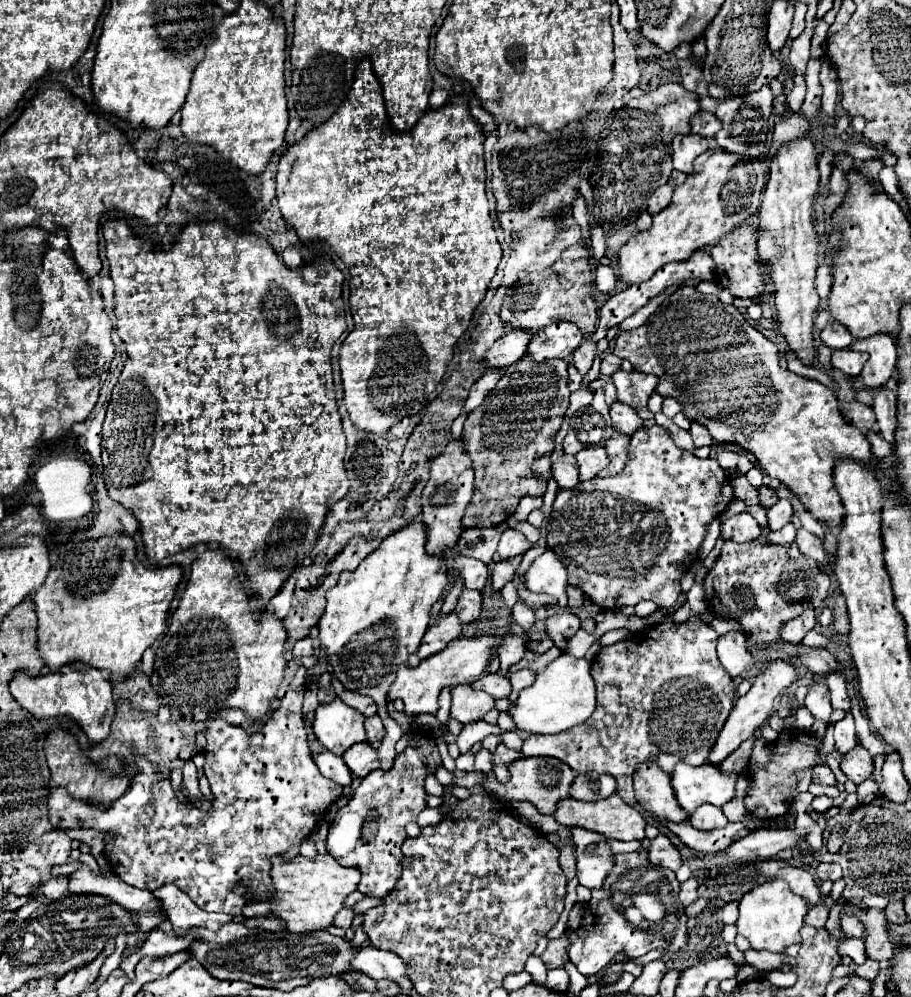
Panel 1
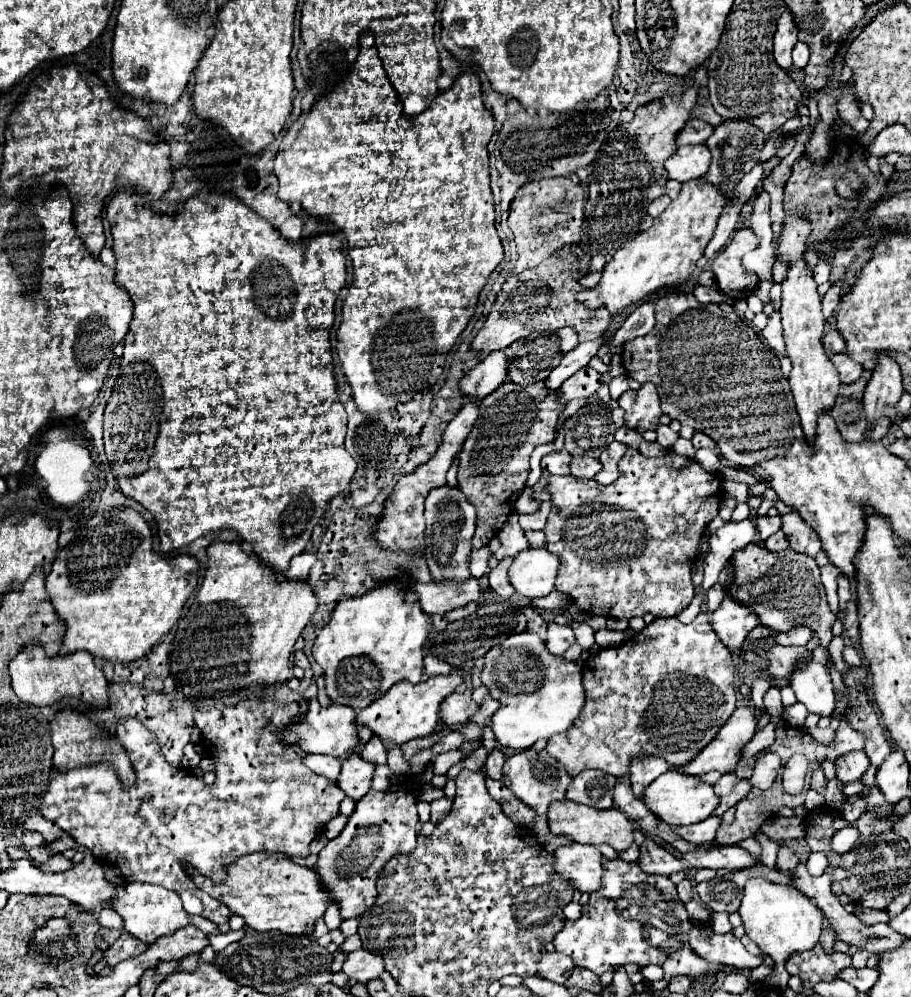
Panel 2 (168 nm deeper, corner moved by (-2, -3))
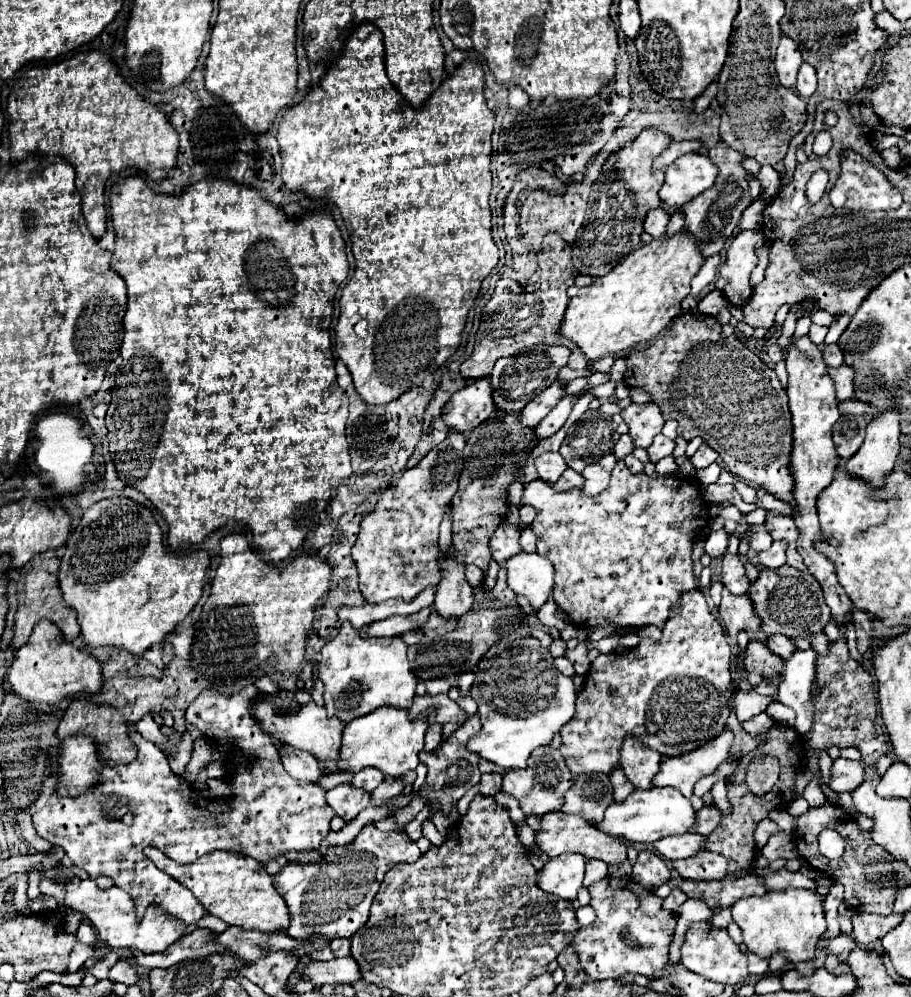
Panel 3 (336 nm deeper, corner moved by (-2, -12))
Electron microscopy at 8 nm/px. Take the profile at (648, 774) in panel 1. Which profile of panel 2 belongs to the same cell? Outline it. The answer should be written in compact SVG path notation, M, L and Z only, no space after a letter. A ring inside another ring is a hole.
M635 757L631 761L631 769L629 769L629 779L631 779L631 787L633 793L637 797L643 795L643 791L663 773L667 773L671 769L671 765L665 759L655 759L655 757Z

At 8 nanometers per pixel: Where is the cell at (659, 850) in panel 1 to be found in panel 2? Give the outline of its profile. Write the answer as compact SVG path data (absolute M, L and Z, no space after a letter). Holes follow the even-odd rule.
M645 839L639 847L639 865L649 875L671 875L681 871L681 861L657 845L653 839Z

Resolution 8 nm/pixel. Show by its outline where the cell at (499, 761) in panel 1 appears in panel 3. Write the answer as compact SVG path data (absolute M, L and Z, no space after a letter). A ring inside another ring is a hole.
M489 772L481 776L481 786L479 786L479 794L483 796L495 796L497 792L501 792L501 780L503 776L499 772Z

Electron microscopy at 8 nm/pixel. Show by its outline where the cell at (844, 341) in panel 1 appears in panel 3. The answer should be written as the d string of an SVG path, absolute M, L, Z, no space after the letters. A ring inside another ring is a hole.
M825 344L823 346L823 360L827 366L841 366L843 364L843 352L837 344Z

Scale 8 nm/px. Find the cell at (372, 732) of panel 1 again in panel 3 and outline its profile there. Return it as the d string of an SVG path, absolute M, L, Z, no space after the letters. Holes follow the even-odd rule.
M363 768L363 770L359 770L359 772L353 776L355 786L365 788L367 792L371 792L373 788L377 788L381 780L383 780L383 772L377 770L377 768Z

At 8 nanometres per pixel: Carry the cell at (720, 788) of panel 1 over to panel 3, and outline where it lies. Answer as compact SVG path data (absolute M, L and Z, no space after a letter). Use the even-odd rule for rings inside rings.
M651 788L651 790L633 790L633 794L623 802L613 802L603 820L595 822L599 830L609 836L629 840L629 842L657 842L665 836L679 836L691 832L697 826L697 812L691 802L675 788Z

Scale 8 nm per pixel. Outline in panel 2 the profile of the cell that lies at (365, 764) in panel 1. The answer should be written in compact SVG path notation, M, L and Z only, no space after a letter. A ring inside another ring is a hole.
M353 755L347 761L343 761L343 769L335 783L347 797L351 797L353 801L359 801L363 795L367 795L371 787L373 771L375 771L375 765L363 761L359 755Z

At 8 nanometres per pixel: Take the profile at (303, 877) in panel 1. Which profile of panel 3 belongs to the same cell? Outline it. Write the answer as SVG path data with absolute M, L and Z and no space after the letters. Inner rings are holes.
M147 848L145 854L159 870L167 872L179 884L189 888L213 916L221 918L229 926L257 930L263 934L285 932L289 928L289 908L273 886L273 876L267 874L257 860L251 860L249 856L235 856L235 852L211 852L193 864L179 864L155 848Z

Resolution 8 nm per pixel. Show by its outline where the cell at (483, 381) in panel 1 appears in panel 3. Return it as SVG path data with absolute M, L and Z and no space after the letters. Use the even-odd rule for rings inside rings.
M457 430L449 432L449 436L415 468L395 480L379 498L375 510L363 518L351 556L357 564L359 586L367 602L377 604L391 598L403 598L409 602L421 590L439 582L439 572L435 572L435 558L439 554L439 524L445 506L457 492L465 442L465 434Z

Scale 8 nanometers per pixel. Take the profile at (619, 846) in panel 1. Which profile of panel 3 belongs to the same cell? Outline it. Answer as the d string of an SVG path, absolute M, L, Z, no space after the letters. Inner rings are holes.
M589 860L587 862L587 872L585 872L585 888L587 886L591 886L595 880L599 880L599 878L603 878L605 874L607 874L607 864L603 862L603 860Z

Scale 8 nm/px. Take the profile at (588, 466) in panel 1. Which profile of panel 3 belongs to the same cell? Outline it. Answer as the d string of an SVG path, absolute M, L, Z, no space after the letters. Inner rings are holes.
M567 468L563 472L563 476L557 480L557 484L553 484L555 490L571 490L571 488L581 488L585 484L583 476L579 472L575 472L573 468Z

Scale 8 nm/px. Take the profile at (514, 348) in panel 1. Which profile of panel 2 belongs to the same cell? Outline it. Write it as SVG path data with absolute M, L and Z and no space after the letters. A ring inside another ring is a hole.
M495 351L489 353L483 361L479 361L459 381L459 389L463 397L469 397L471 401L479 403L505 381L507 381L507 357L503 351Z

